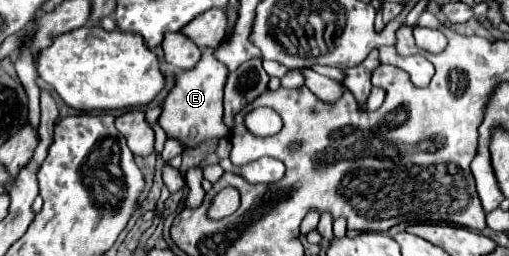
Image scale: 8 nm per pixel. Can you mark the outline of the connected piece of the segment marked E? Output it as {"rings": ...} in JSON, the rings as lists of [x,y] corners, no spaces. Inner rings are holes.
{"rings":[[[212,48],[202,50],[202,58],[192,70],[180,72],[176,76],[176,86],[168,92],[158,124],[164,128],[166,138],[178,140],[184,148],[196,148],[204,140],[224,138],[228,128],[222,120],[222,88],[229,70],[212,56]]]}

